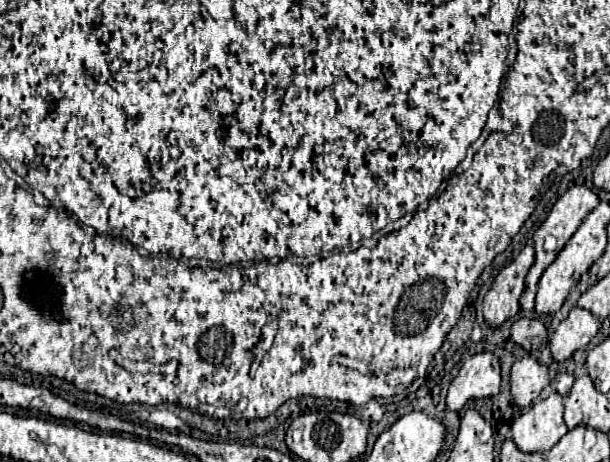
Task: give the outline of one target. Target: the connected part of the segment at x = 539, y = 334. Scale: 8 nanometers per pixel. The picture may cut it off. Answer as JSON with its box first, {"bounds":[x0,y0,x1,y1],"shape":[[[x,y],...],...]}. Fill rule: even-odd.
{"bounds":[511,317,547,351],"shape":[[[519,317],[511,325],[511,339],[517,345],[521,345],[525,351],[531,351],[535,341],[547,341],[547,329],[541,319]]]}

